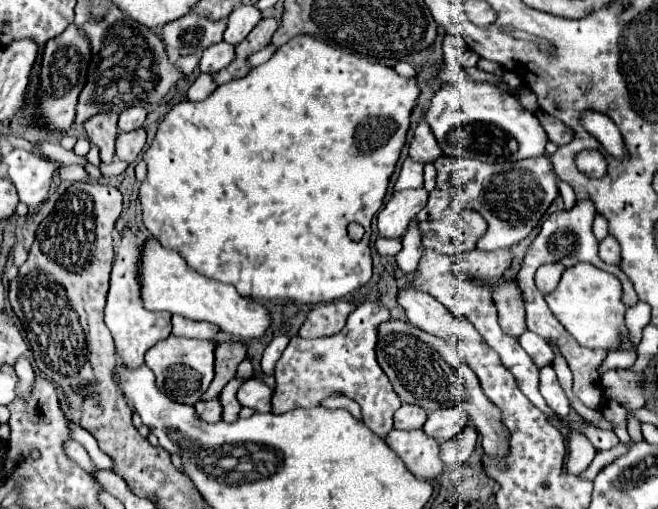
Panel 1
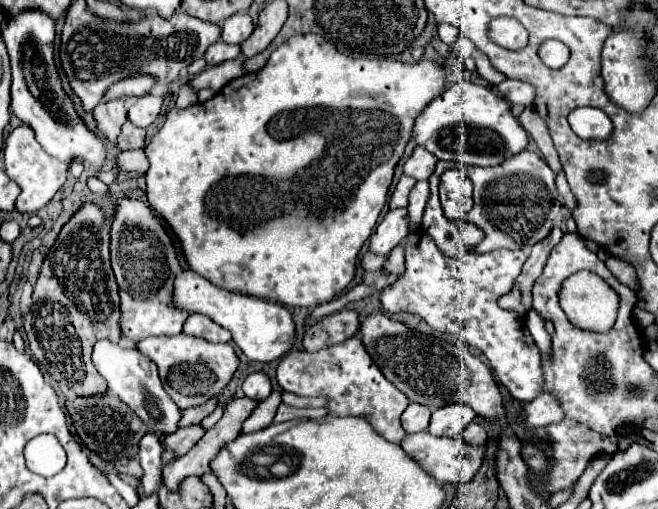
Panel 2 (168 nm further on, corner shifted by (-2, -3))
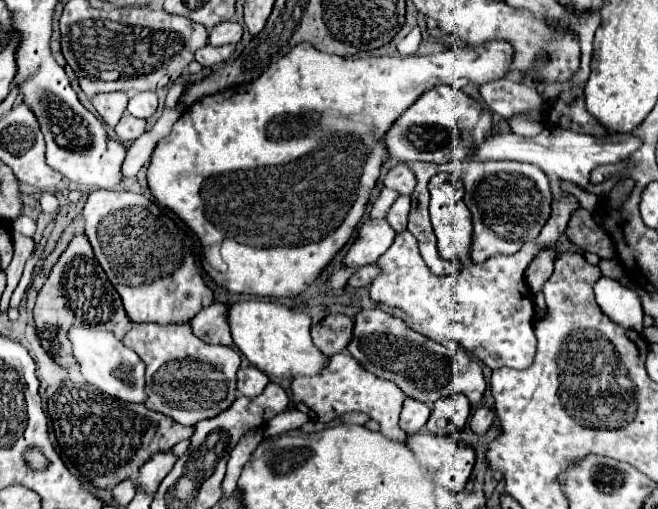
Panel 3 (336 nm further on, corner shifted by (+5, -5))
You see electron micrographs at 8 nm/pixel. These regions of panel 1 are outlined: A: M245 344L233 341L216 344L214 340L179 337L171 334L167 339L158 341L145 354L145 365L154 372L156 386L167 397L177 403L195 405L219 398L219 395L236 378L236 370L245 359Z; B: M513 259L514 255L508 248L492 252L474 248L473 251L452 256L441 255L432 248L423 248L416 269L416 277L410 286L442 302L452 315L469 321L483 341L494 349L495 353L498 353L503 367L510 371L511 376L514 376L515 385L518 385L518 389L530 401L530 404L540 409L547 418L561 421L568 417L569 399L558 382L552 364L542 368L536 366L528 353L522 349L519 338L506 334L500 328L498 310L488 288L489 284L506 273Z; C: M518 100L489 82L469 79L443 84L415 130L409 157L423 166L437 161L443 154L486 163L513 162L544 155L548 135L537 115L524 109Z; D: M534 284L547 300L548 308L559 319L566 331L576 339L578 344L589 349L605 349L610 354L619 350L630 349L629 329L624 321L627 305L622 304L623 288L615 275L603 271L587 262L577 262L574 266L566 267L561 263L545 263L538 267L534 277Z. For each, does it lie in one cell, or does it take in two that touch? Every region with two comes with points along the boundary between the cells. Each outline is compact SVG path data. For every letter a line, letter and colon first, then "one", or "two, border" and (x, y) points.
A: two, border (217, 344), (214, 350), (214, 376), (199, 398), (199, 401)
B: two, border (539, 368), (538, 390), (549, 409), (559, 419)
C: two, border (424, 116), (433, 135), (442, 154)
D: two, border (566, 267), (557, 285), (546, 296)

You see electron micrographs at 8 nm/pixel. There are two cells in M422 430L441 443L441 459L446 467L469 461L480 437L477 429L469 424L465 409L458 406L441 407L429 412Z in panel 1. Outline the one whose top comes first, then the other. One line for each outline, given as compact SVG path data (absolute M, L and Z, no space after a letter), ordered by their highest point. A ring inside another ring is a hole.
M447 406L429 412L422 430L426 432L426 435L442 444L443 441L449 441L458 432L461 432L461 429L467 424L469 424L469 417L465 409L458 406Z
M467 424L457 435L454 435L449 441L443 441L440 444L441 459L446 467L457 466L457 464L466 463L470 456L473 456L476 449L476 442L480 434L474 426Z

